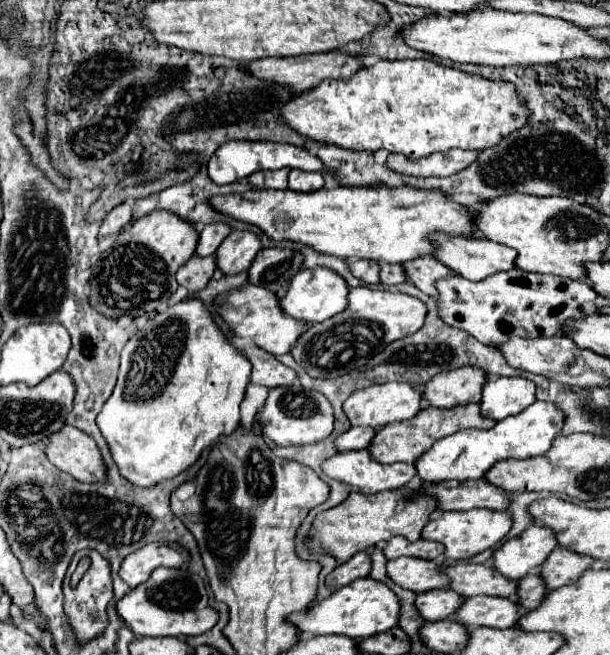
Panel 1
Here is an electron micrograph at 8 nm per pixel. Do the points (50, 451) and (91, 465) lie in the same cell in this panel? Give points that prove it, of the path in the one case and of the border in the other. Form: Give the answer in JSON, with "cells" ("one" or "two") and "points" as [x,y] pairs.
{"cells":"one","points":[[88,459]]}

